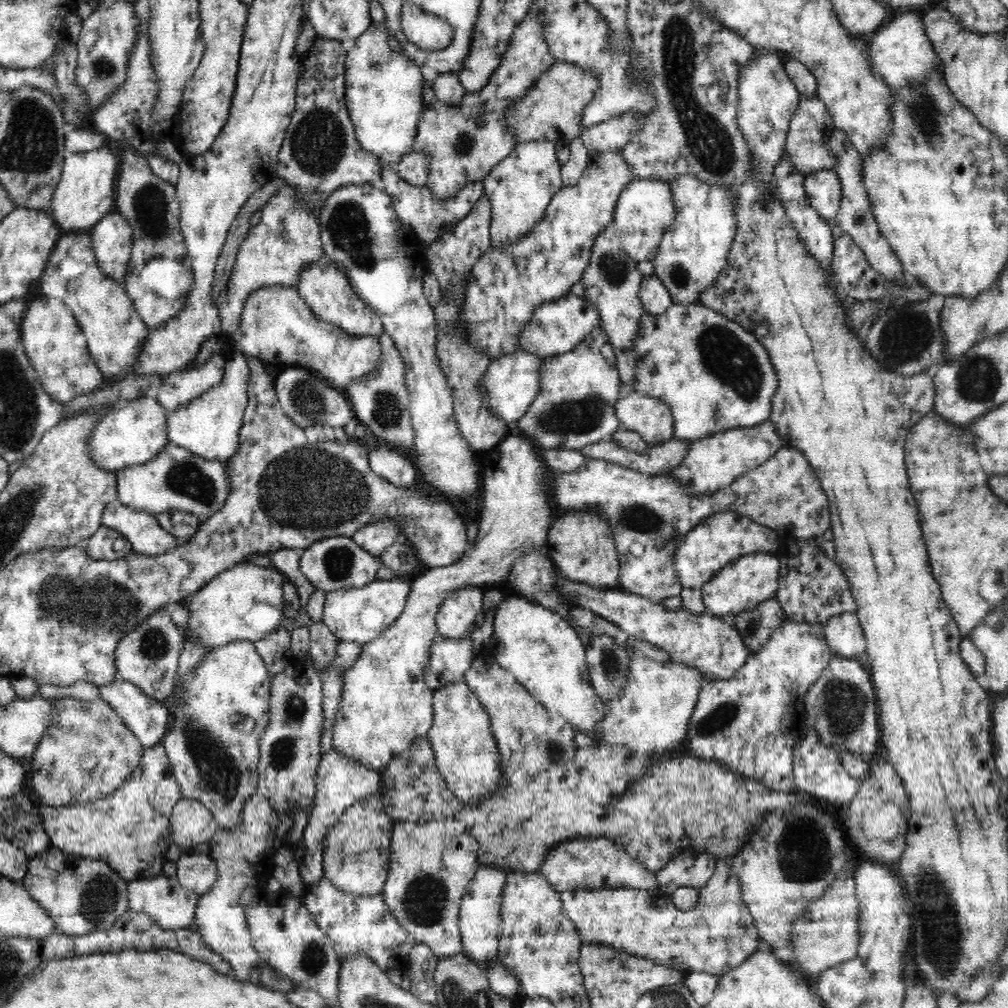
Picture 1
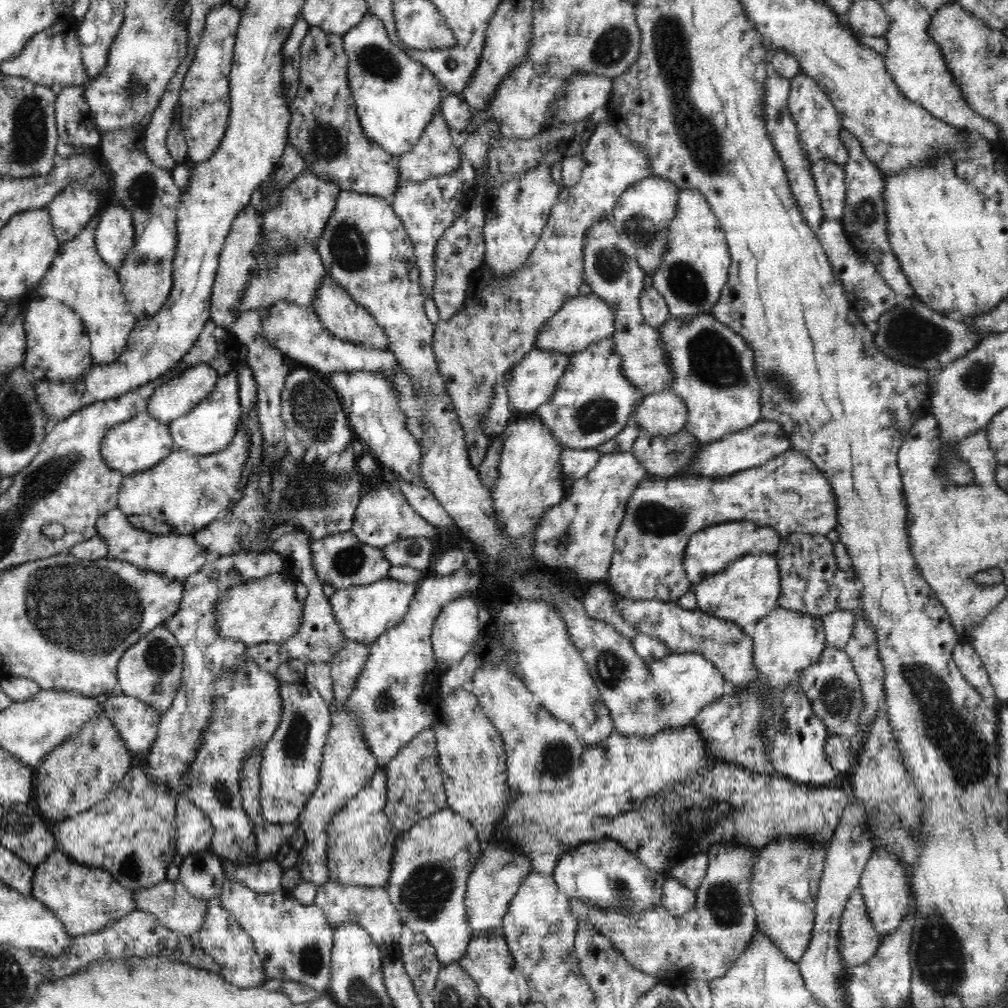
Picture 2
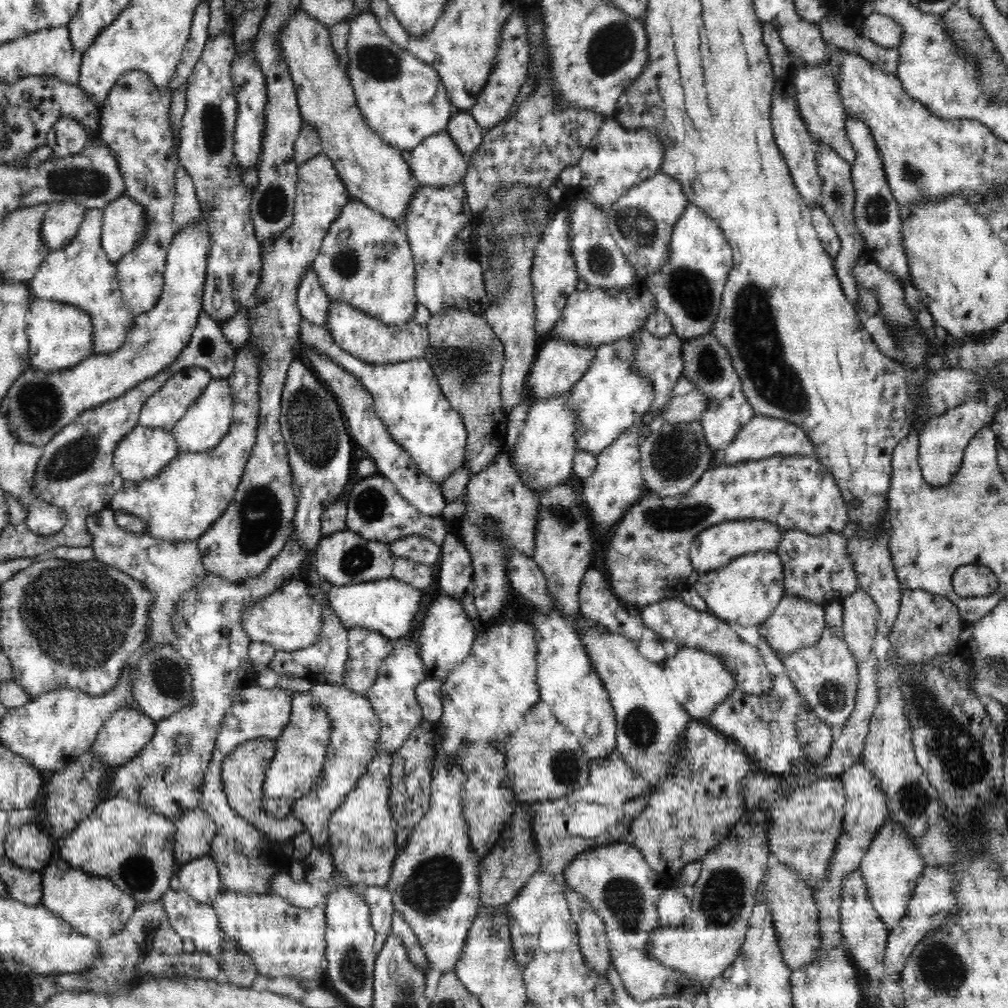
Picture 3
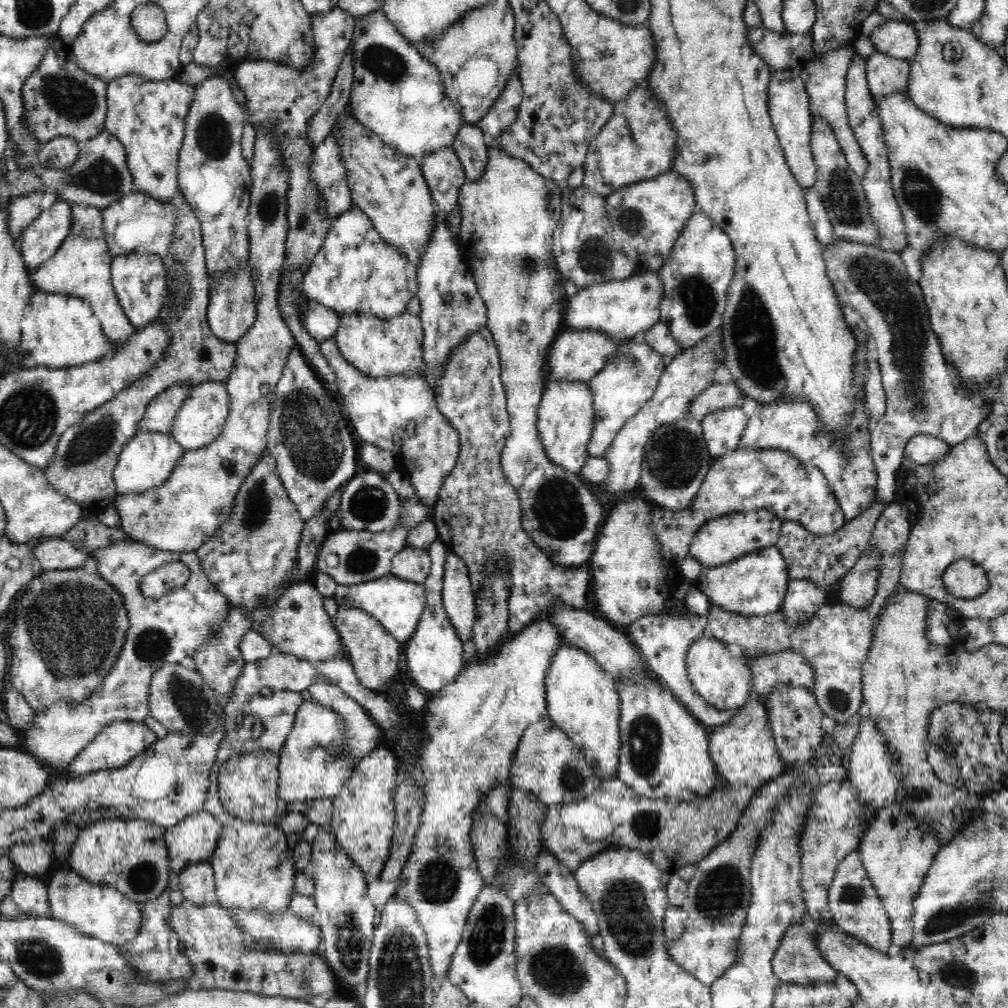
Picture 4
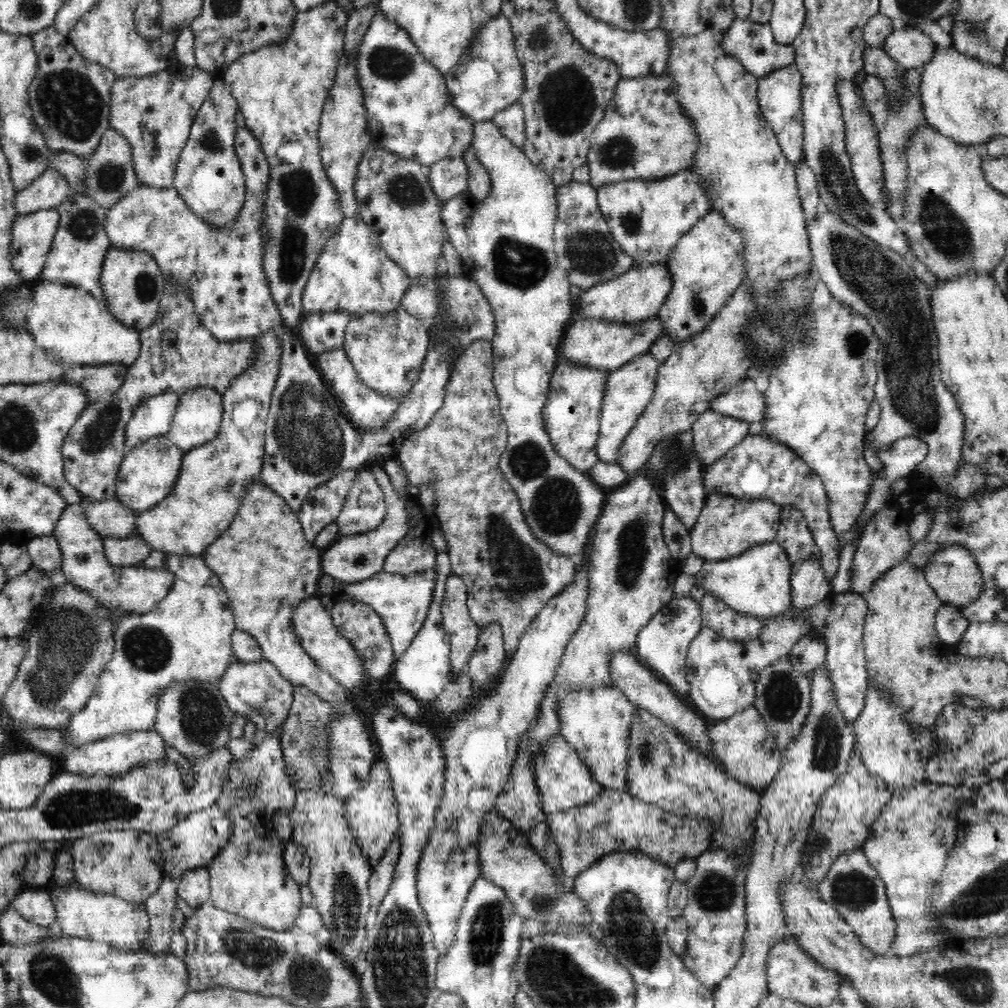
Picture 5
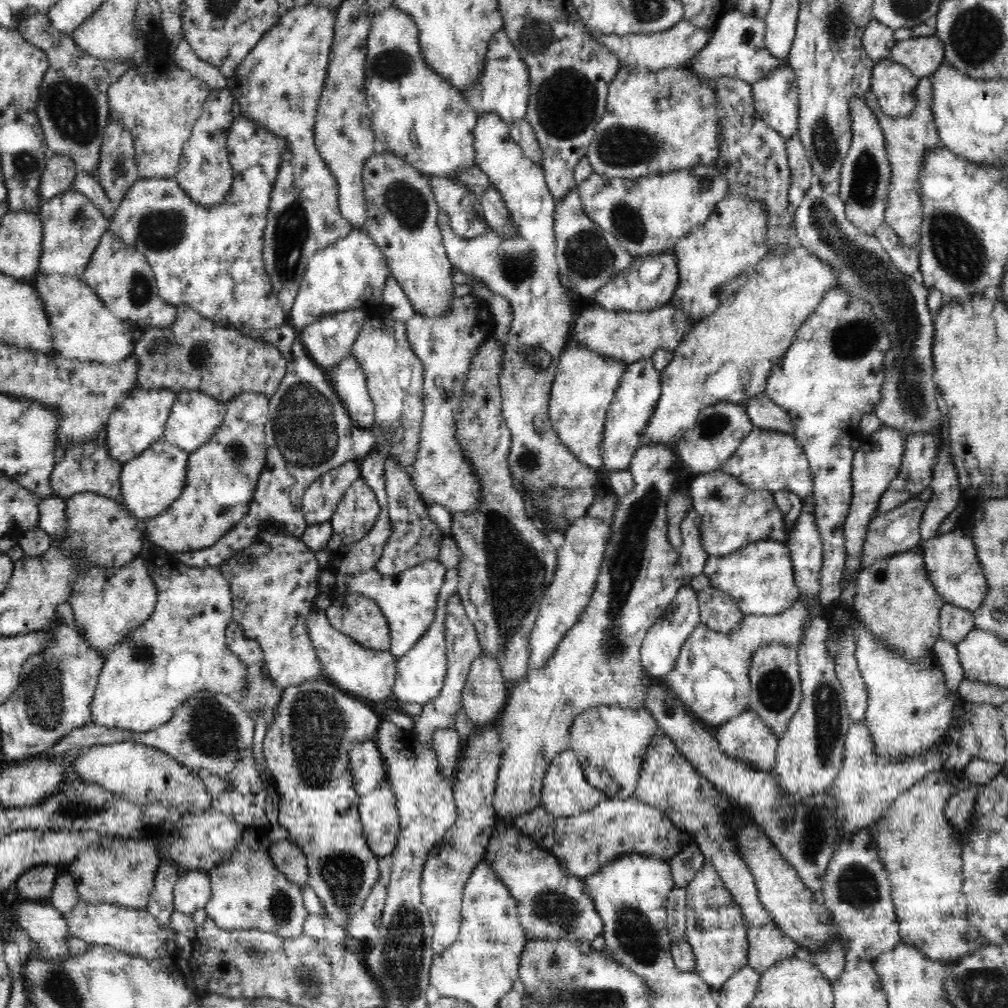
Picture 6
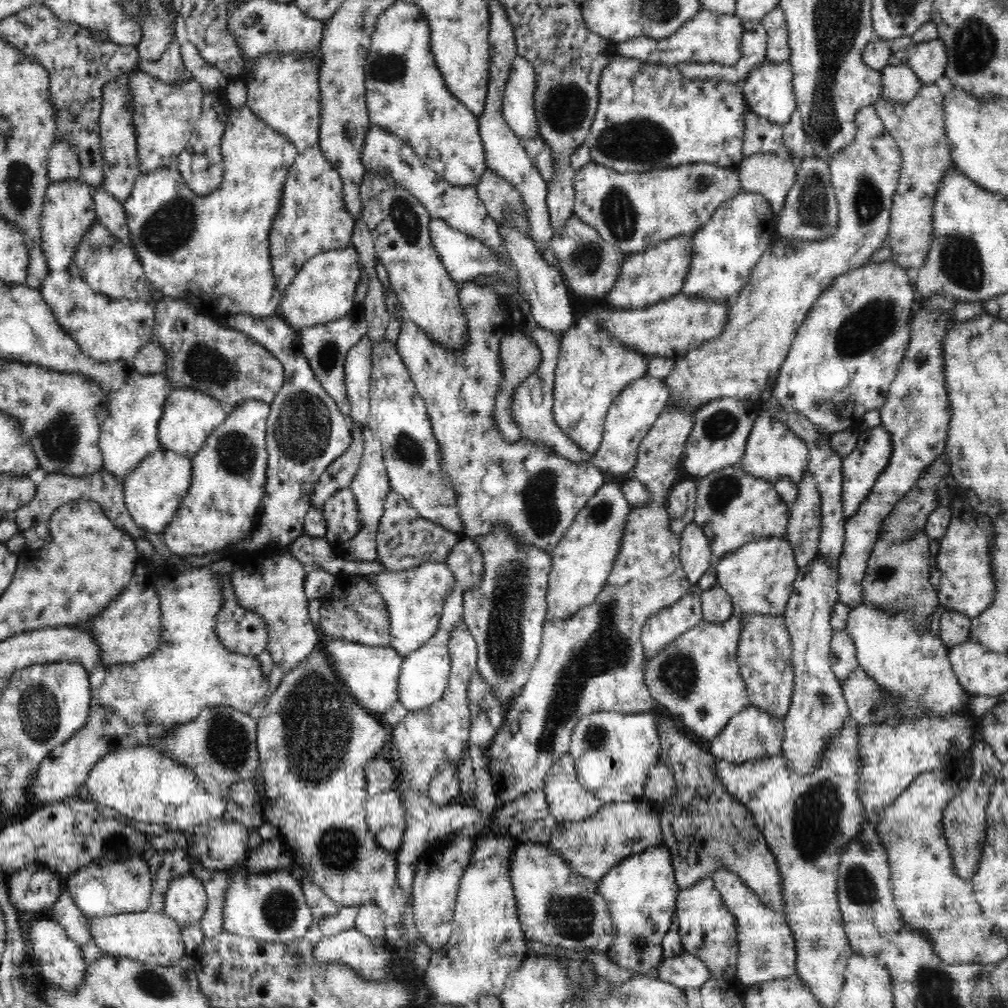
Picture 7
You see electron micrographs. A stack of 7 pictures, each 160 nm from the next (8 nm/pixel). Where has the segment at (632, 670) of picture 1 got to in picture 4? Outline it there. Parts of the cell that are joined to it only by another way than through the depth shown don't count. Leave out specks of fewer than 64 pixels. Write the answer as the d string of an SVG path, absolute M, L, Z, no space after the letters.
M706 631L688 650L686 659L688 676L692 681L693 689L715 710L738 711L744 703L752 701L750 694L754 692L753 672L749 660L762 656L768 655L759 653L750 657L744 652L743 656L734 658L728 644L716 639L714 635Z

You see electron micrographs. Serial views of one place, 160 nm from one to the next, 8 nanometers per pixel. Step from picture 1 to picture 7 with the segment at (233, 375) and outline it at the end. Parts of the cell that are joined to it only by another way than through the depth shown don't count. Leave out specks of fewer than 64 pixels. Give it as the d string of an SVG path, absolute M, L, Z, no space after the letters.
M173 386L166 397L162 418L158 420L158 440L164 450L194 458L196 453L204 446L207 438L218 425L222 424L229 411L217 398L186 386Z

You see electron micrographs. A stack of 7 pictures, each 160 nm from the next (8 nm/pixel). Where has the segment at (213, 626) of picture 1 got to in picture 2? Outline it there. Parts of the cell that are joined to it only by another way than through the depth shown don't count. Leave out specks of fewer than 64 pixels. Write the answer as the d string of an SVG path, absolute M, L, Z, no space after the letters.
M288 572L268 575L258 582L248 582L228 590L218 606L217 625L219 633L236 641L242 641L250 647L264 642L284 644L299 633L304 620L304 604L296 595L297 582Z

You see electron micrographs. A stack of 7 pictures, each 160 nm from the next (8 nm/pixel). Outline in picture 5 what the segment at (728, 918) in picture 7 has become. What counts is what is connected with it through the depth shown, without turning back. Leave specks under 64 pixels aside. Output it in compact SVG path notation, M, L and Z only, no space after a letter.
M710 846L697 857L696 872L688 880L688 902L683 916L688 925L687 949L681 956L685 967L708 988L714 989L728 976L743 955L747 931L745 880L747 871L720 847Z

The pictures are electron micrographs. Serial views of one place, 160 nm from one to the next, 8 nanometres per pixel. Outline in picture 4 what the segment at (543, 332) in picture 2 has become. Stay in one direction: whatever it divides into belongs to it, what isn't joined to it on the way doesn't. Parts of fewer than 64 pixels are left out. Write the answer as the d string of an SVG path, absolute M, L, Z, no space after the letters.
M656 270L637 271L624 280L594 283L566 300L567 328L599 330L612 338L633 338L659 322L663 282Z

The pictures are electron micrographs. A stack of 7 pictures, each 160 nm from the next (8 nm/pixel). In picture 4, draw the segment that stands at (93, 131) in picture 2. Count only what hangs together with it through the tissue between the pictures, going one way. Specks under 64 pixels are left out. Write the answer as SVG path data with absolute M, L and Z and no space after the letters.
M54 138L52 142L40 146L37 157L42 168L68 170L76 164L79 154L79 143L72 138Z

